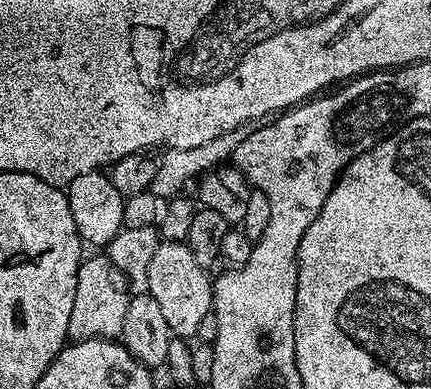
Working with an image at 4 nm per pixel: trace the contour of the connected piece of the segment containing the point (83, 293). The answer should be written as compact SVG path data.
M93 253L93 256L82 258L75 285L75 305L71 305L71 321L69 322L69 339L112 339L116 340L123 333L123 320L127 317L131 288L124 273L109 260L108 254Z

